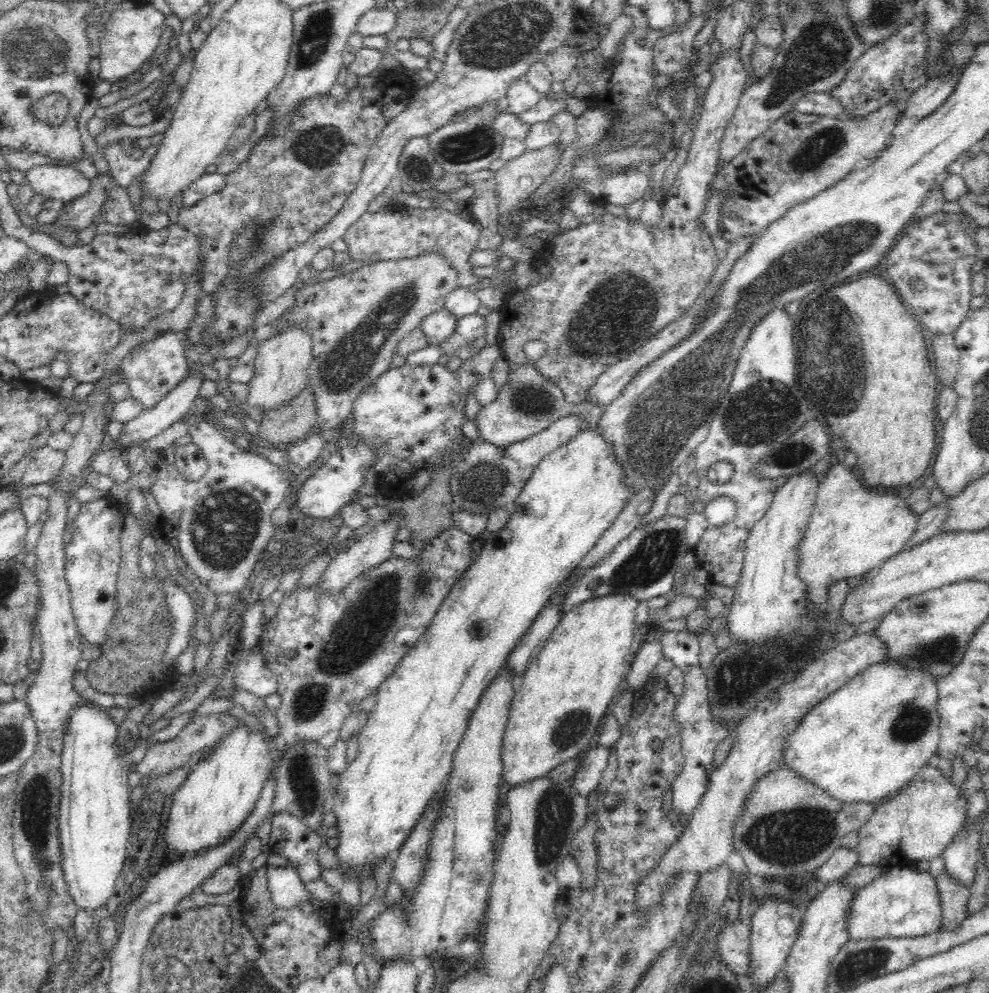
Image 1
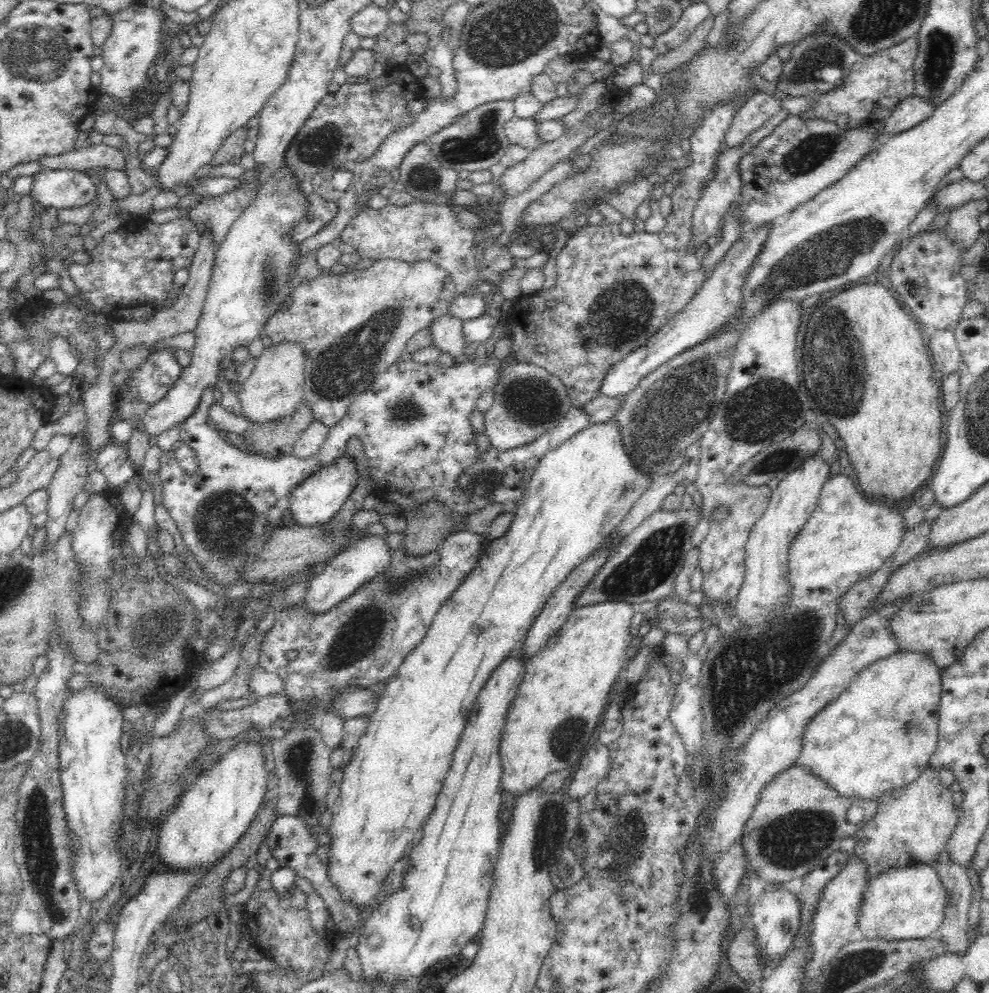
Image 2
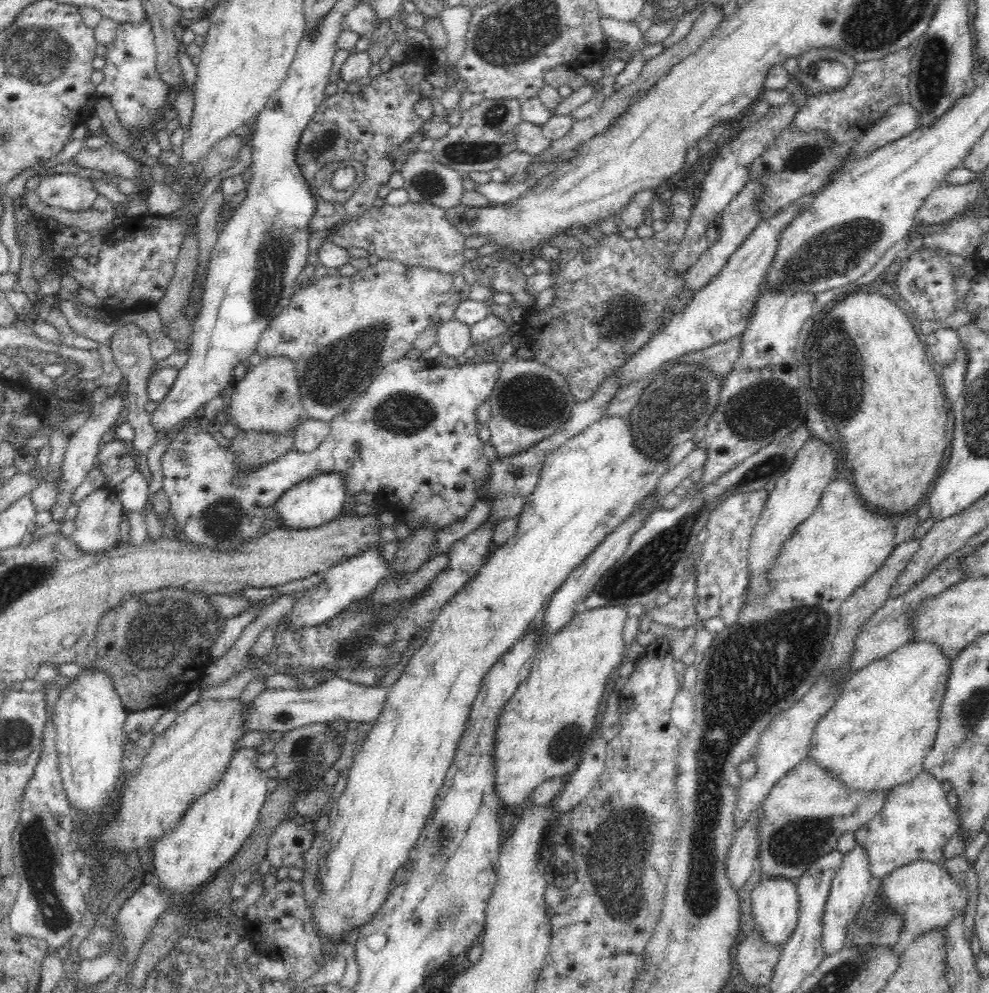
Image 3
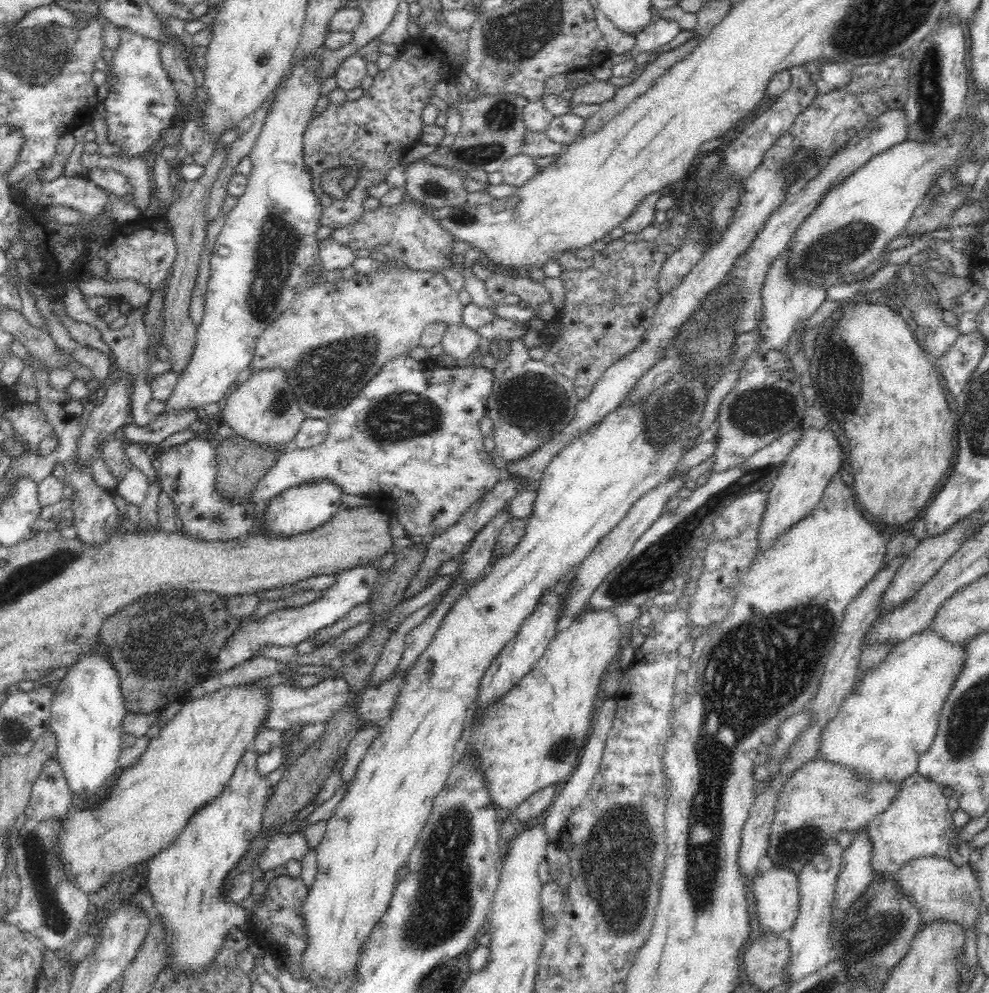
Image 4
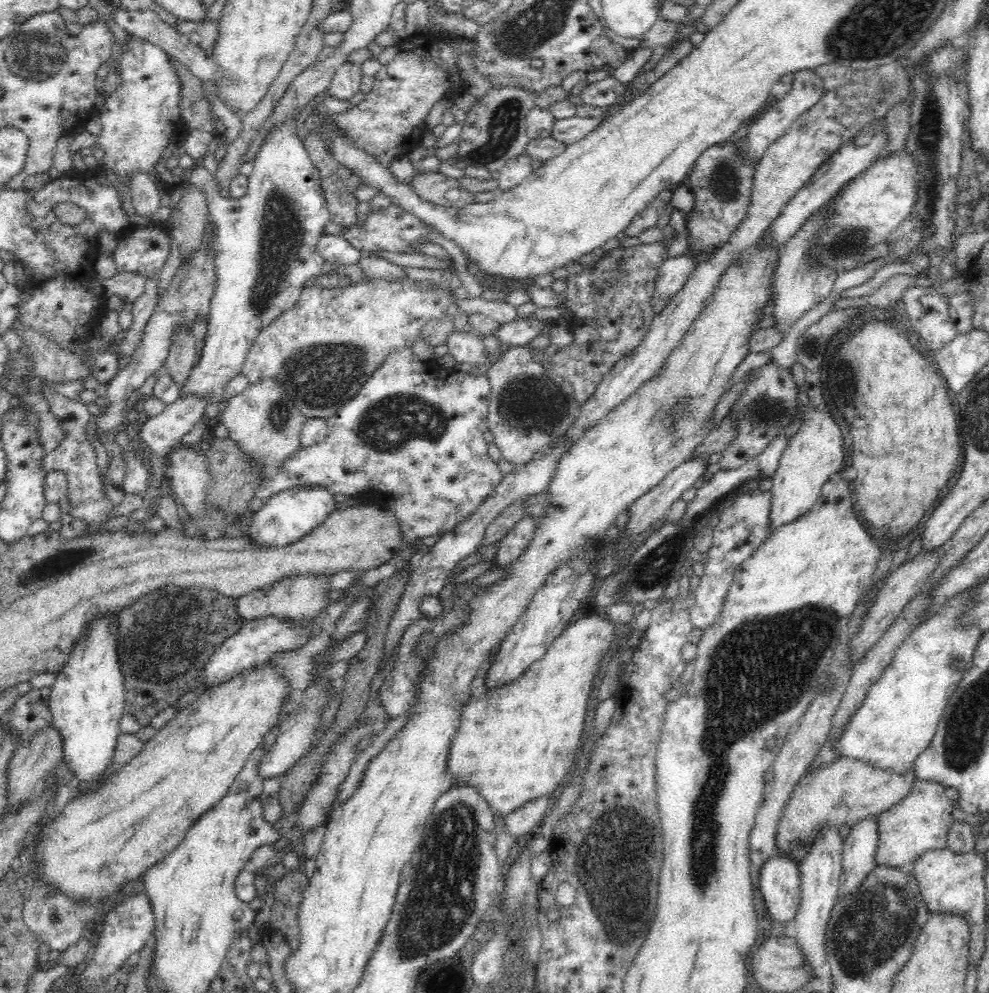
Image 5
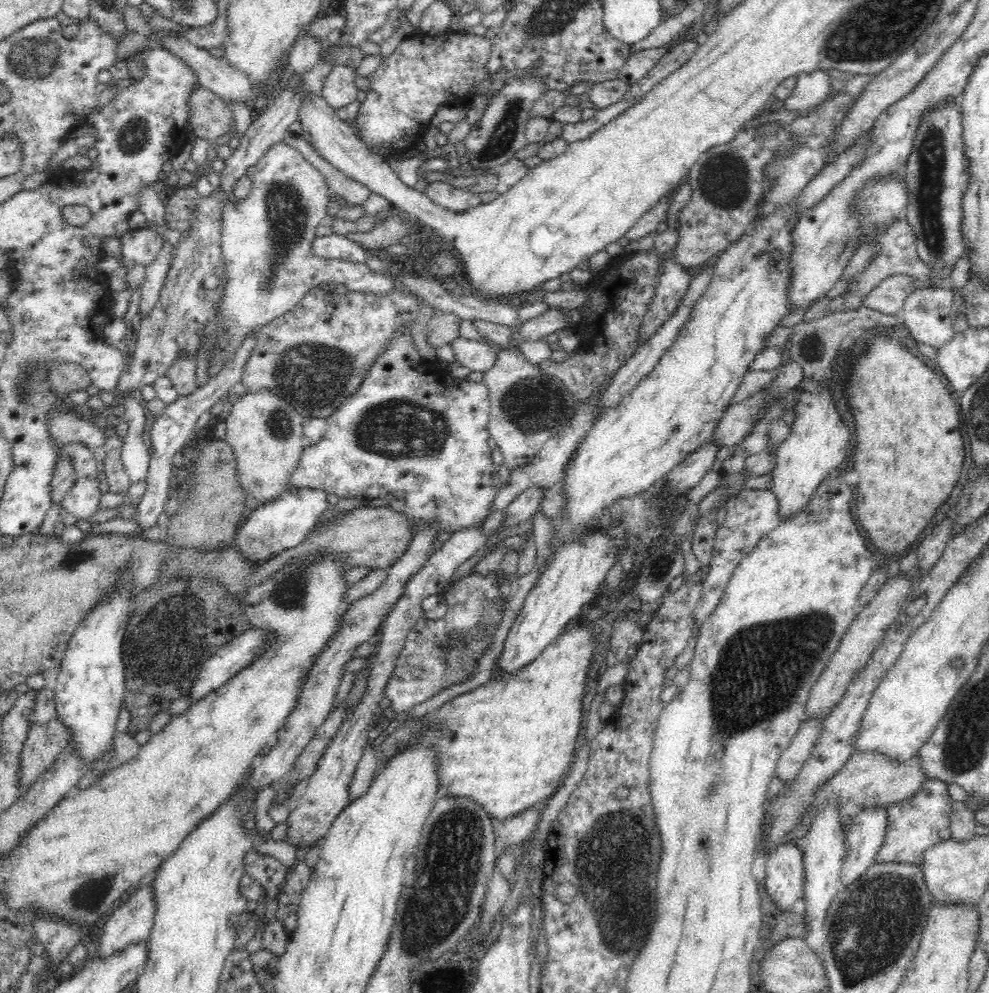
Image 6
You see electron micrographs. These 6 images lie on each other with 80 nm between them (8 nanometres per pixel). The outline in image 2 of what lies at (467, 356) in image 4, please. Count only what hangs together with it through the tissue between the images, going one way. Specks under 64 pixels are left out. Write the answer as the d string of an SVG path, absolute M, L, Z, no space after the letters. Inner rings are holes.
M446 314L436 318L429 327L432 333L432 344L440 350L459 357L467 345L462 336L463 321Z

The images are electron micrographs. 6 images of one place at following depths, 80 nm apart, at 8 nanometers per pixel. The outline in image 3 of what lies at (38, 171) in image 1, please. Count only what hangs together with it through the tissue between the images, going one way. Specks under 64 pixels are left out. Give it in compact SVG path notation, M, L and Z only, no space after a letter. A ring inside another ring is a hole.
M72 174L44 177L35 192L43 204L70 212L90 209L99 195L92 180Z

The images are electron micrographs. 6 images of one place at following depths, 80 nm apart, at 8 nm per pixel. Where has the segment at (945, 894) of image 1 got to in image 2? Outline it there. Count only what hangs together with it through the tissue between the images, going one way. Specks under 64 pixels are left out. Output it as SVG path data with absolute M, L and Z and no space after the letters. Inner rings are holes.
M936 863L934 869L946 891L946 910L937 934L946 943L947 952L966 952L970 946L970 939L966 935L972 896L970 878L966 869L956 863Z

